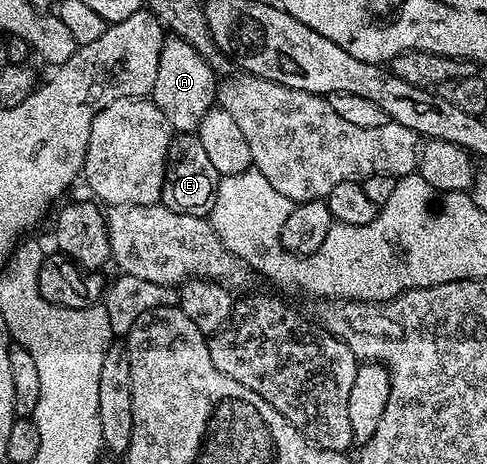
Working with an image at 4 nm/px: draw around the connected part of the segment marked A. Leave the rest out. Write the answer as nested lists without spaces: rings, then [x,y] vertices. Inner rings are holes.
[[[174,37],[164,38],[151,100],[165,114],[172,130],[179,133],[194,132],[216,104],[217,72],[207,64],[205,57],[201,57],[201,53],[197,53],[197,49],[193,49],[193,45],[189,45],[189,41]]]

